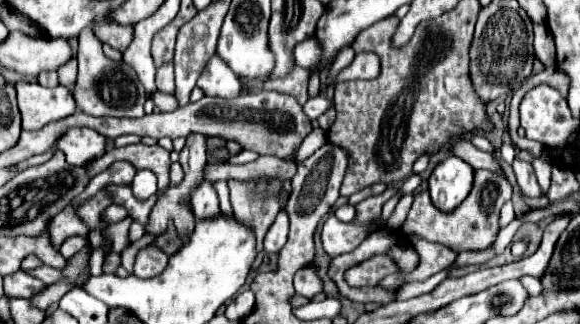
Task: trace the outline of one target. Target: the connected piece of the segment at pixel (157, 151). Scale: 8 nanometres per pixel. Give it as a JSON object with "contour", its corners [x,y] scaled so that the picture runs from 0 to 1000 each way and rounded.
{"contour":[[[233,441],[212,460],[191,454],[181,485],[157,497],[147,522],[153,528],[153,546],[164,546],[167,534],[181,528],[188,509],[195,509],[198,497],[222,497],[226,509],[233,509],[233,522],[260,522],[267,528],[271,552],[274,552],[274,583],[291,571],[291,466],[281,460],[278,448],[247,448],[247,441]]]}

